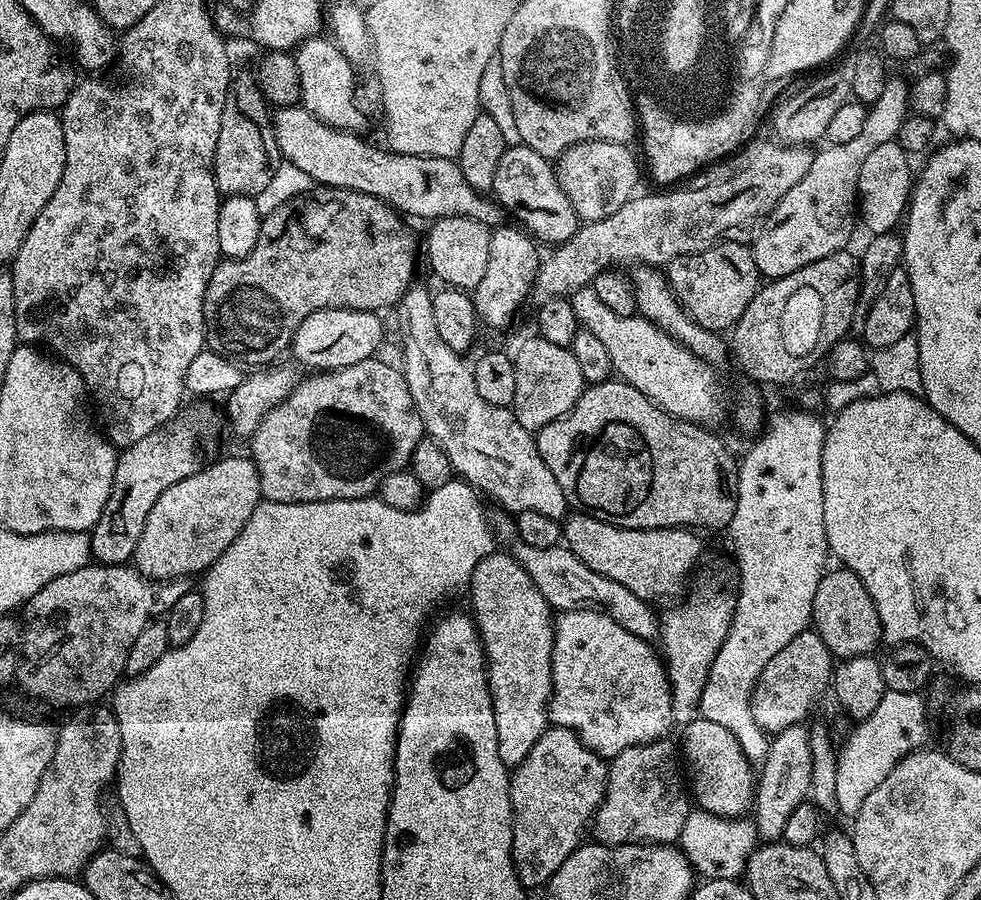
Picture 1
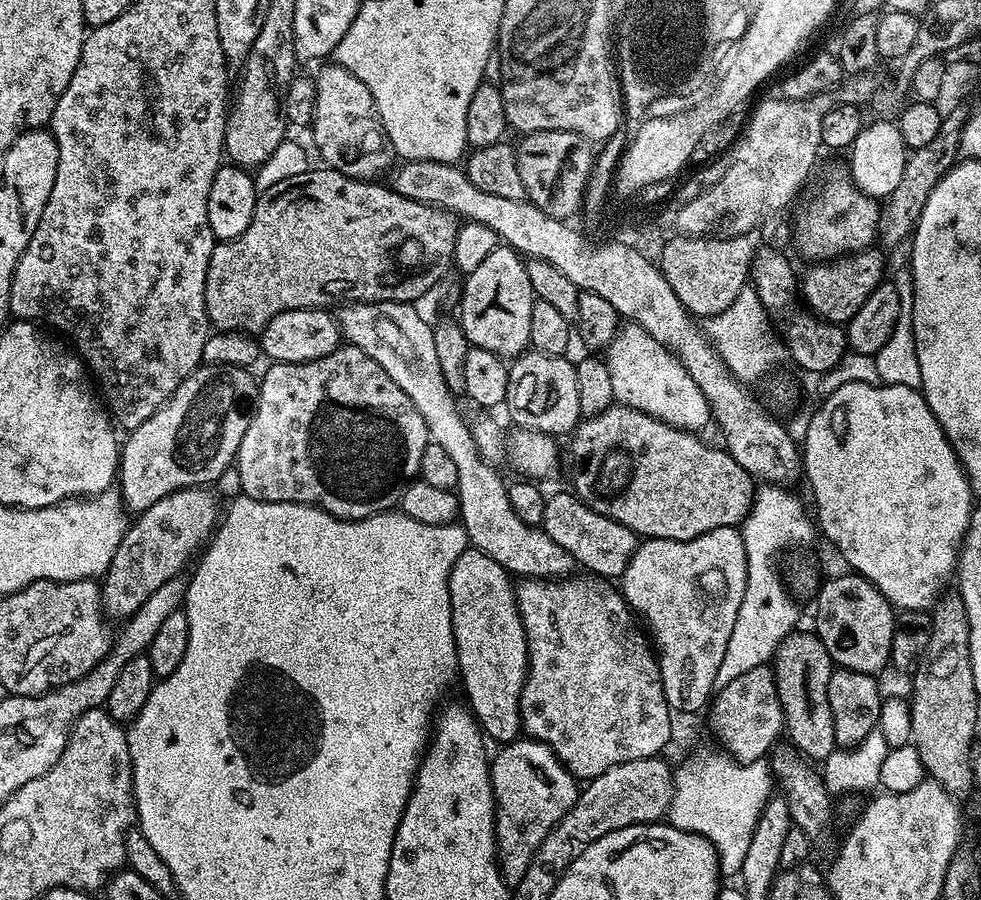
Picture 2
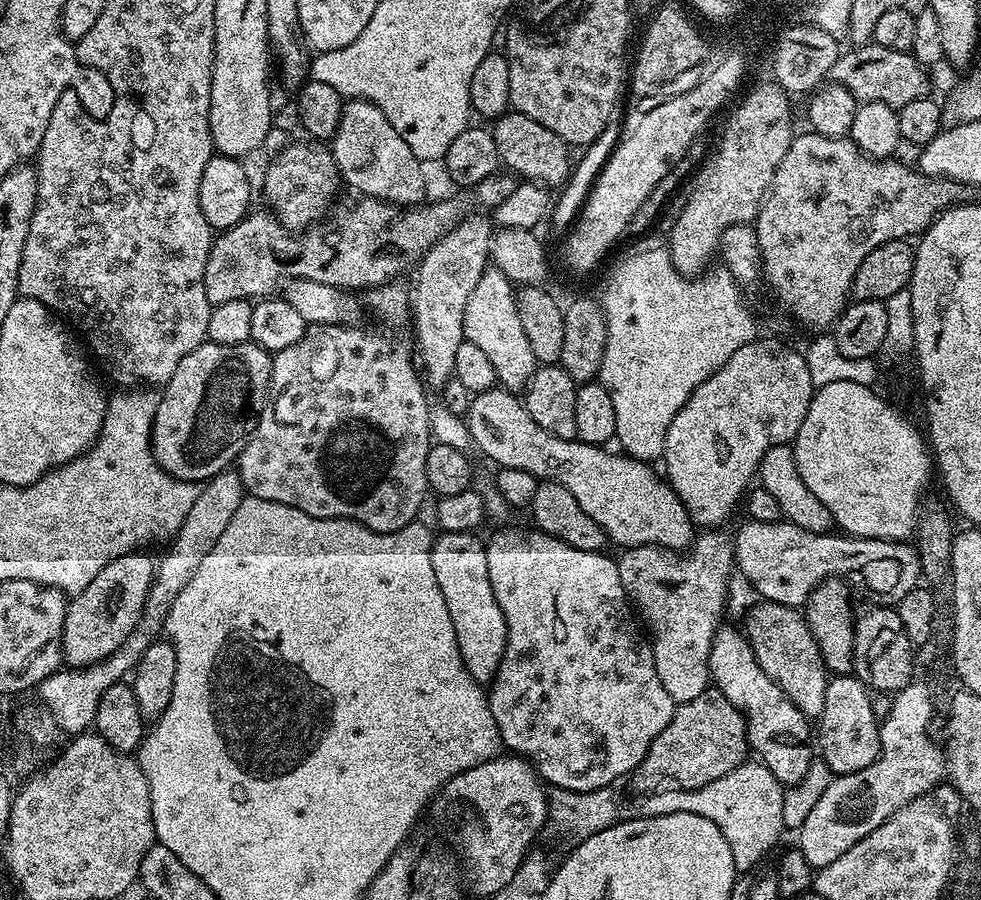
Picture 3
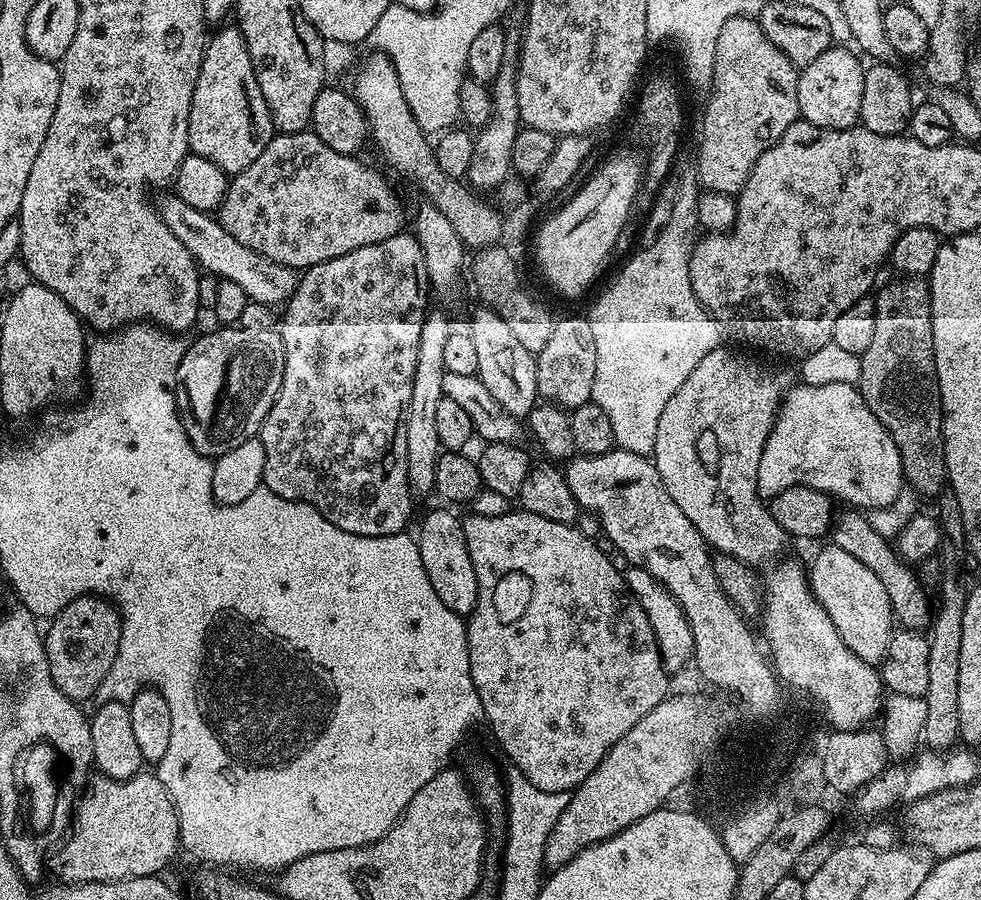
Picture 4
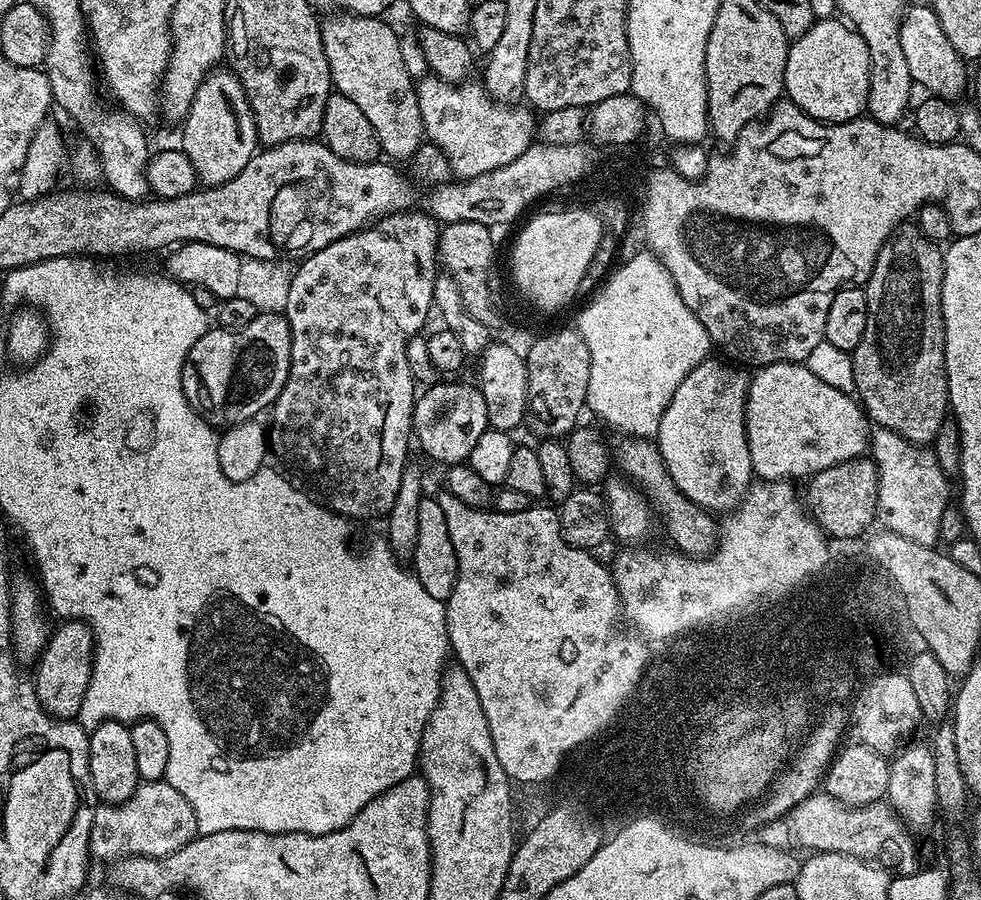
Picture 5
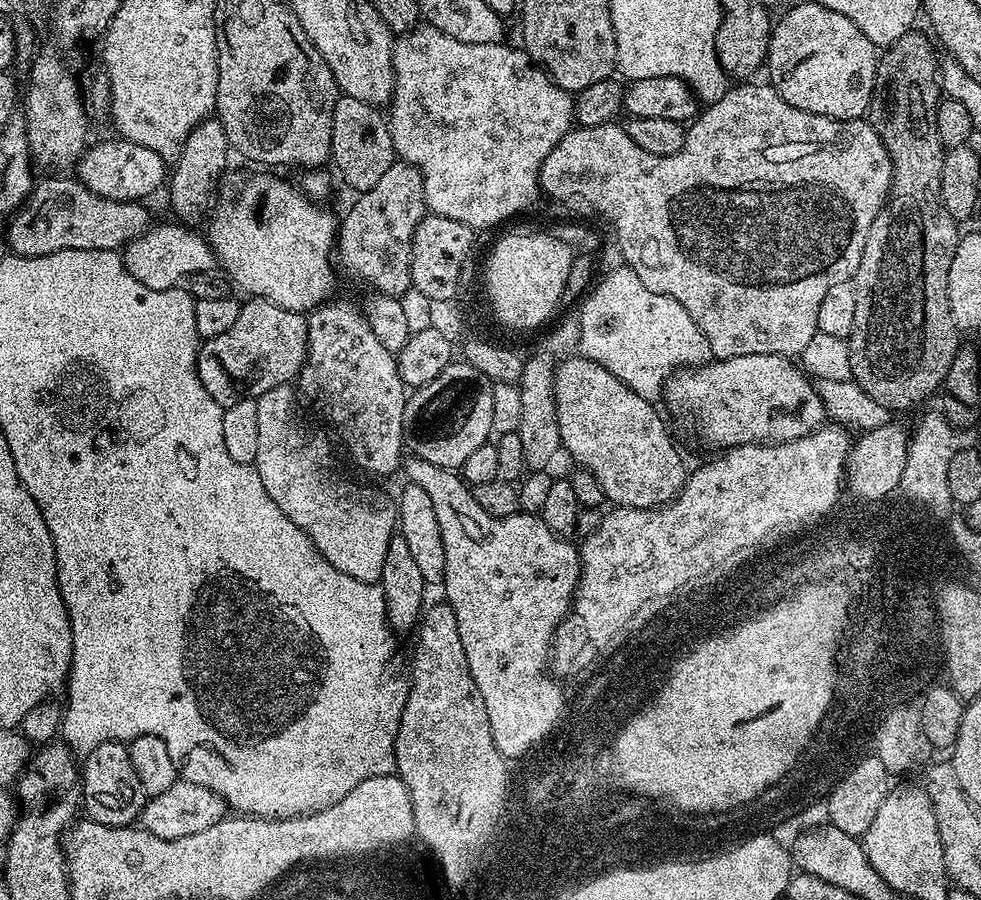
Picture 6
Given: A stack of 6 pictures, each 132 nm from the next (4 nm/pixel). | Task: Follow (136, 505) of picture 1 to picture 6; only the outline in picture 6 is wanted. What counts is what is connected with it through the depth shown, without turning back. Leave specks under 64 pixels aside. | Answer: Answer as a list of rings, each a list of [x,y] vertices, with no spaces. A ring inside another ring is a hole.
[[[259,298],[247,302],[241,303],[234,326],[218,338],[203,341],[196,354],[202,386],[223,409],[241,398],[255,398],[274,386],[295,381],[308,357],[308,321],[301,313]]]

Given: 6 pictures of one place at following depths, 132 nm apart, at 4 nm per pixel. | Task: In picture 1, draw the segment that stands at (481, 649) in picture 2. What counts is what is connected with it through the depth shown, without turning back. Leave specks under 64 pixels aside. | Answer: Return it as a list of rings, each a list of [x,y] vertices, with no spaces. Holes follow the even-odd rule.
[[[493,550],[474,566],[467,592],[472,603],[471,615],[484,642],[494,726],[498,726],[498,758],[506,765],[515,766],[534,750],[538,738],[550,726],[546,705],[552,683],[550,621],[554,612],[531,581],[530,574],[507,551]]]

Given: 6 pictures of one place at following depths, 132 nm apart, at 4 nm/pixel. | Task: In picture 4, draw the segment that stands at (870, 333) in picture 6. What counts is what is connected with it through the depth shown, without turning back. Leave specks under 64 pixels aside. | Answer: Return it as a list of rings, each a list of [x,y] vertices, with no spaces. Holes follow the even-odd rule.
[[[914,276],[896,279],[900,280],[886,285],[880,293],[875,293],[874,339],[871,340],[869,348],[859,356],[862,374],[858,387],[874,418],[882,422],[890,438],[894,438],[894,446],[898,446],[907,487],[915,492],[917,497],[936,498],[946,488],[944,414],[940,411],[940,391],[934,366],[932,311],[928,299],[928,285],[923,279]]]

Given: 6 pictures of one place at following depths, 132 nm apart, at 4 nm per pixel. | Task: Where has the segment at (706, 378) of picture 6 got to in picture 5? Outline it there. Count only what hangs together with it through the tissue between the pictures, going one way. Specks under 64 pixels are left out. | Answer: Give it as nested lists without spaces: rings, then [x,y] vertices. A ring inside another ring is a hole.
[[[807,363],[766,364],[757,367],[755,372],[748,386],[744,421],[752,470],[761,481],[791,481],[792,476],[811,478],[817,472],[863,457],[869,451],[870,424],[863,407],[849,393],[834,390],[834,386],[826,386],[826,382],[814,378]]]

